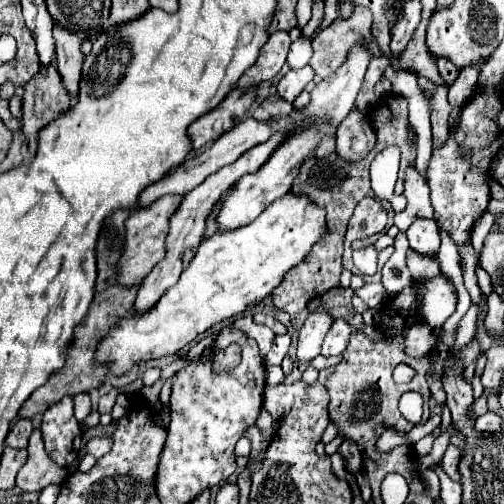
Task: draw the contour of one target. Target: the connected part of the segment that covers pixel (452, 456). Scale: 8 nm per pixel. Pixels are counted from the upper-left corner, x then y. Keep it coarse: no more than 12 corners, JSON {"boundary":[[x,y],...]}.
{"boundary":[[455,445],[447,447],[443,455],[445,473],[451,479],[459,481],[457,471],[459,449]]}

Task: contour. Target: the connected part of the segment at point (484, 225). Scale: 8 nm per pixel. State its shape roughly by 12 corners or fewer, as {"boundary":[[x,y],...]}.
{"boundary":[[485,211],[475,221],[471,231],[471,245],[481,253],[483,239],[489,235],[495,217]]}

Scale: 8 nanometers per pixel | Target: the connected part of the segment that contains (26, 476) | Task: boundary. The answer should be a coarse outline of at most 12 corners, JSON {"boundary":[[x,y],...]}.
{"boundary":[[41,429],[33,431],[29,459],[17,487],[37,491],[63,483],[67,471],[45,453]]}

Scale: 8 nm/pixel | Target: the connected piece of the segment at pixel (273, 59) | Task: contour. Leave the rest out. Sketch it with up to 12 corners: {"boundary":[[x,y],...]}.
{"boundary":[[275,31],[257,63],[237,87],[275,77],[291,47],[287,31]]}

